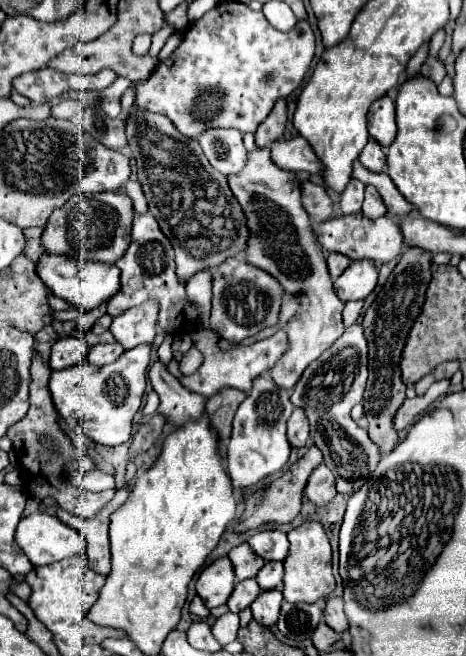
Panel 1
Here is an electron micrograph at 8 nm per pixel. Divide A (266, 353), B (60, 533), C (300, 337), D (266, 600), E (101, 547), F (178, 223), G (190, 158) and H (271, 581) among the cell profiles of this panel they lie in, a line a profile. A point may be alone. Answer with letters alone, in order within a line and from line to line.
A
B
C
D
E
F G
H

